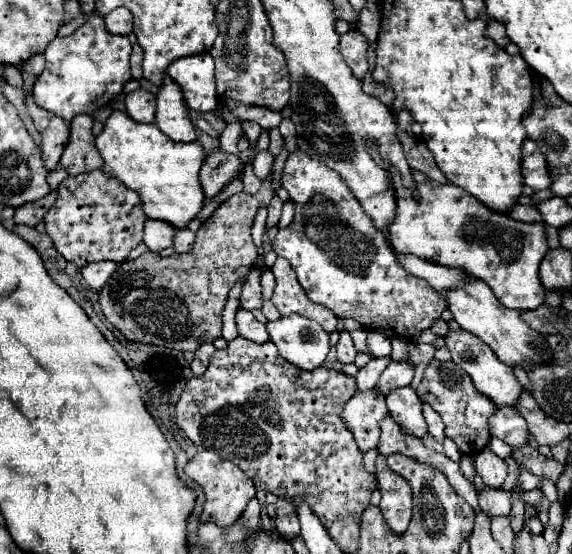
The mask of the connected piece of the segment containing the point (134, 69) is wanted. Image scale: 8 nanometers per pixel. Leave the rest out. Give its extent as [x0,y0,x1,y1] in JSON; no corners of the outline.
[131,44,143,80]

